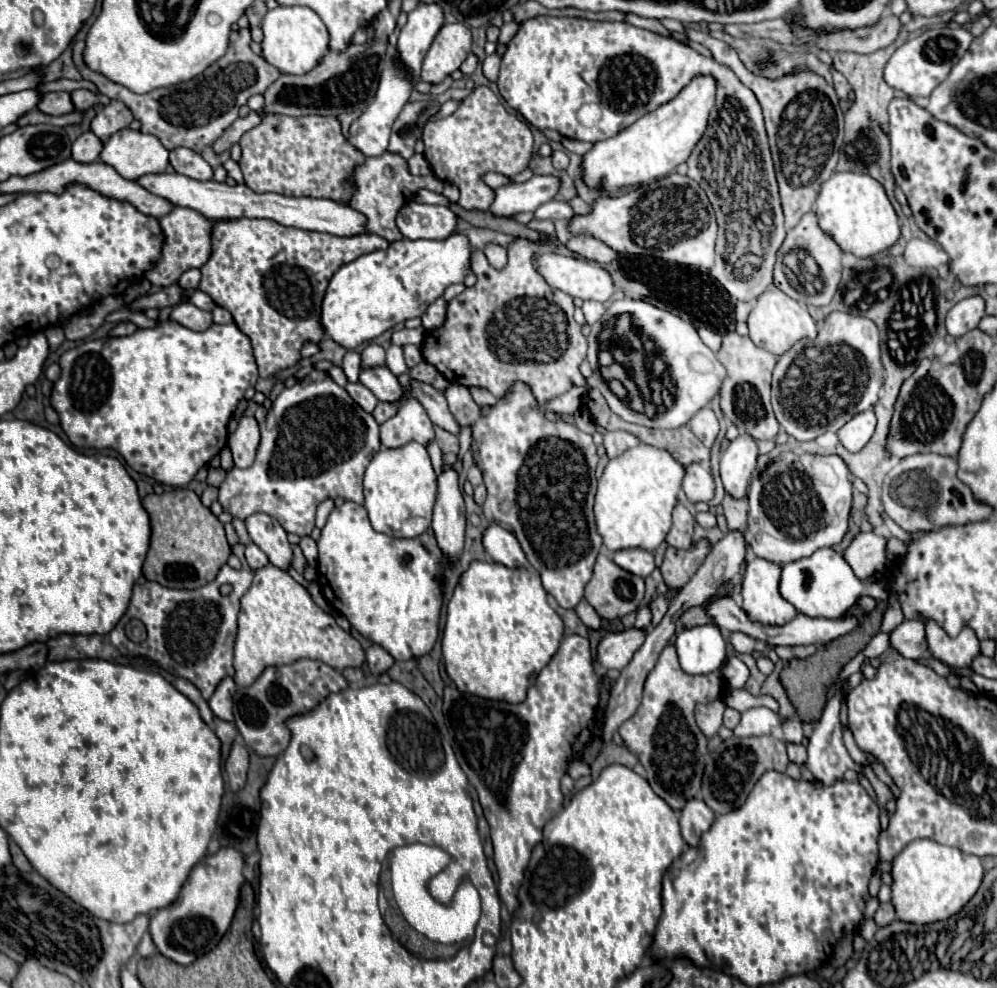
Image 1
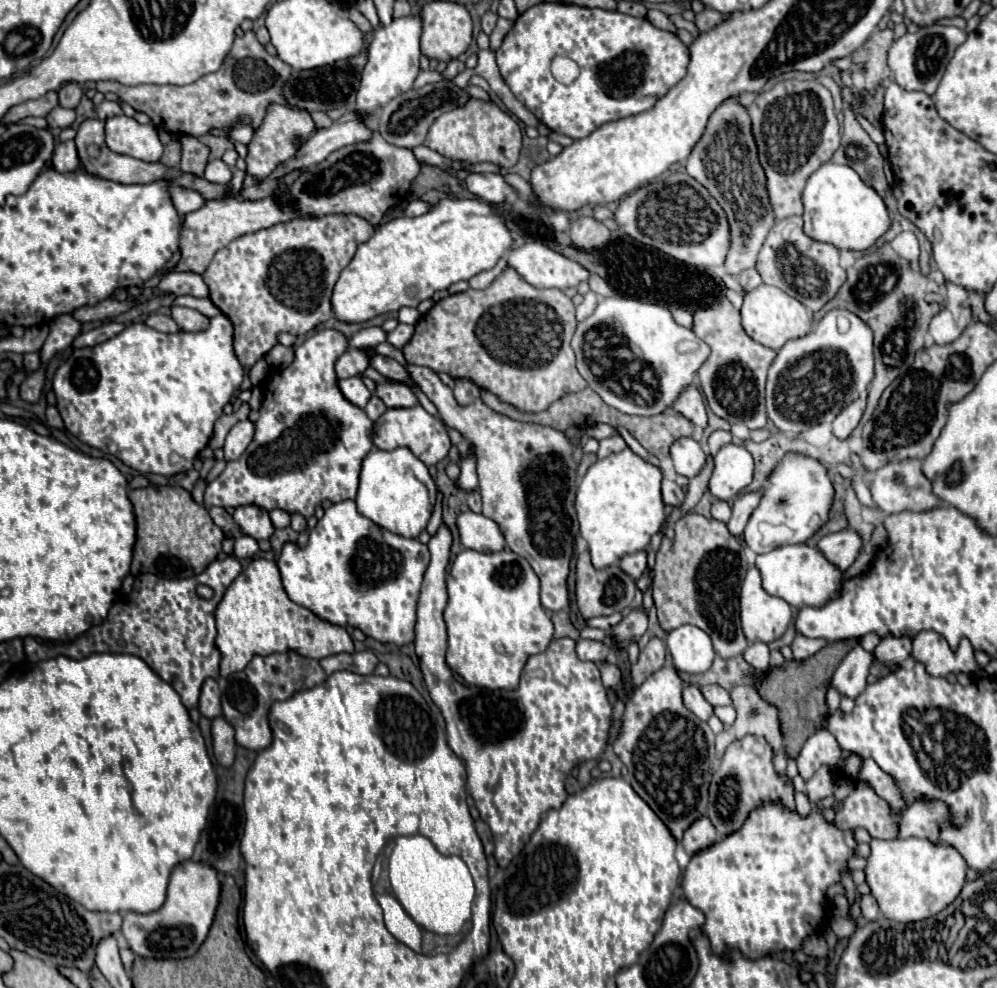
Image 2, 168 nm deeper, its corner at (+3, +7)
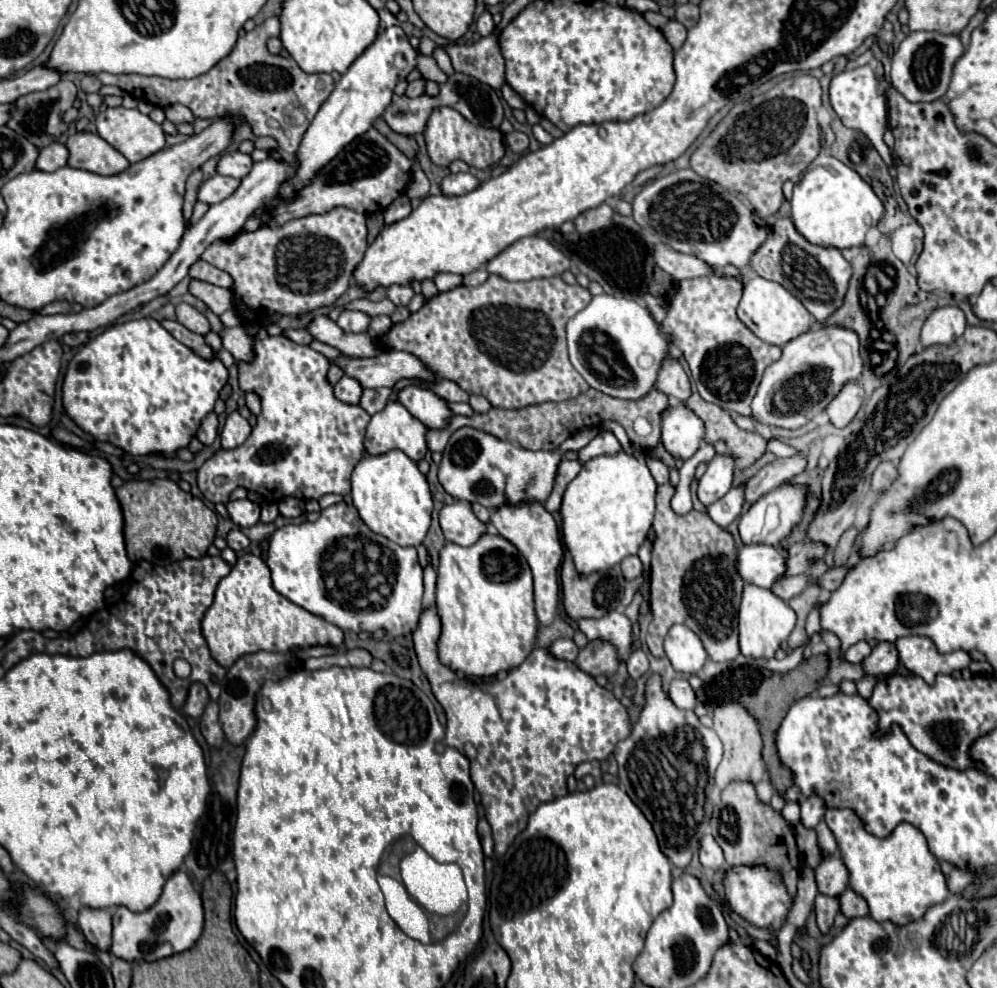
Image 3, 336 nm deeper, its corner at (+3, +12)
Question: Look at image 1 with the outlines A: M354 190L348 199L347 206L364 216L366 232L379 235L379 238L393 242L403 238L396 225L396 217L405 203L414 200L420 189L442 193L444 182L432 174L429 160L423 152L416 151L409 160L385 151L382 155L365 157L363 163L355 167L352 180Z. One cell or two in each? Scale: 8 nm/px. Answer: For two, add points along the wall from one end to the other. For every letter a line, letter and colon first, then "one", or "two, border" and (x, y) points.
A: two, border (407, 160), (408, 170), (411, 173), (416, 175), (431, 174)

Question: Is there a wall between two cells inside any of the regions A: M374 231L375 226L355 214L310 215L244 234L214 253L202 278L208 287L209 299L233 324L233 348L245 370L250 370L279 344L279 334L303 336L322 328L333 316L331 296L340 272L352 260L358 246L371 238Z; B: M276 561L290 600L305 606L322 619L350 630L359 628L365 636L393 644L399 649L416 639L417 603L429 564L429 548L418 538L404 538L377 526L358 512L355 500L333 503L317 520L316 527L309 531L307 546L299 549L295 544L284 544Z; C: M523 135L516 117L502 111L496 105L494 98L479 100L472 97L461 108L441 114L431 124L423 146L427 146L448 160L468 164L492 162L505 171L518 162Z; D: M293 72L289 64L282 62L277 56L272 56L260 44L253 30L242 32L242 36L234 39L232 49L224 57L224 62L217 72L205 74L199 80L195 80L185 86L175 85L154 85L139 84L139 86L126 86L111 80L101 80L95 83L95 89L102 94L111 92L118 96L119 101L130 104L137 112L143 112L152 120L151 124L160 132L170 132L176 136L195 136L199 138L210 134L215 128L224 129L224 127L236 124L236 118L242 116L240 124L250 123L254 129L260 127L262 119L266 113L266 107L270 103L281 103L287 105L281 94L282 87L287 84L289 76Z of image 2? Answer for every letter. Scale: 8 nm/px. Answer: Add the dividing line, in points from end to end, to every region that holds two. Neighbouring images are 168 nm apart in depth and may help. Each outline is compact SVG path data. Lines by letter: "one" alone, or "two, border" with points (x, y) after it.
A: one
B: one
C: one
D: one

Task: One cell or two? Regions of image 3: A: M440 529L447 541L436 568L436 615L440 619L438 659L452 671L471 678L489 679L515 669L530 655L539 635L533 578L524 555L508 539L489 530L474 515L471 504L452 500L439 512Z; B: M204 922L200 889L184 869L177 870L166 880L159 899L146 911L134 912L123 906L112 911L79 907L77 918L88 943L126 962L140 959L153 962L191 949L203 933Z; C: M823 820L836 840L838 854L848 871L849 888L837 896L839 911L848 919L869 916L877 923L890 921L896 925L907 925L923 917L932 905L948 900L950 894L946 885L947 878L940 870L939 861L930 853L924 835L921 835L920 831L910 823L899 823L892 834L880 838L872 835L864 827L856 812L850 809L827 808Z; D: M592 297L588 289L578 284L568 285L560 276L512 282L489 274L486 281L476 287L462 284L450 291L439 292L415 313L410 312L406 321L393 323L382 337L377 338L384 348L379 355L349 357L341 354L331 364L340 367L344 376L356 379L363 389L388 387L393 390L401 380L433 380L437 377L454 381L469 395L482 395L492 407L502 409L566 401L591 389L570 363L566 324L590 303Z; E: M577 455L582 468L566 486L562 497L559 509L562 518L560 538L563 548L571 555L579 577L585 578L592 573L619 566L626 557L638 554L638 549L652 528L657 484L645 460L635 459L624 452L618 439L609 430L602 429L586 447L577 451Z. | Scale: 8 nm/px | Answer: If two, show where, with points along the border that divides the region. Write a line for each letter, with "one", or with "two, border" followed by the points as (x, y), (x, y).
A: two, border (489, 530), (469, 545), (447, 542)
B: two, border (112, 911), (110, 914), (111, 940), (108, 947), (109, 951)
C: two, border (849, 888), (865, 901), (869, 915)
D: two, border (384, 349), (404, 350), (413, 354), (435, 376)
E: two, border (621, 450), (616, 454), (599, 454), (589, 458), (582, 464)

